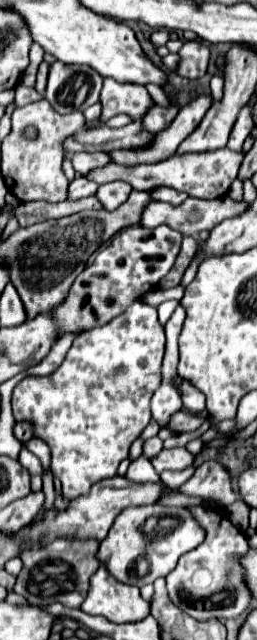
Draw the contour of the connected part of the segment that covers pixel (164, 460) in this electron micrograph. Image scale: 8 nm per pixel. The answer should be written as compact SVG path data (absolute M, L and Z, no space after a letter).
M176 447L176 449L162 449L160 455L152 459L152 465L156 467L158 473L162 473L166 470L182 471L188 465L192 465L192 461L194 461L192 453L188 453L186 448Z

